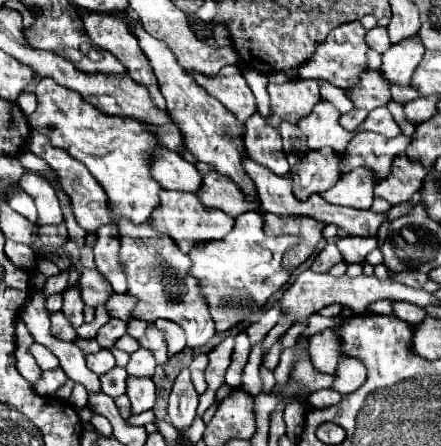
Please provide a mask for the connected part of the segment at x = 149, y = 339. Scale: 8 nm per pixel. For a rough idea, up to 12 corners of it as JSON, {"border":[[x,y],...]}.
{"border":[[155,324],[137,342],[153,352],[157,364],[167,362],[167,344]]}

